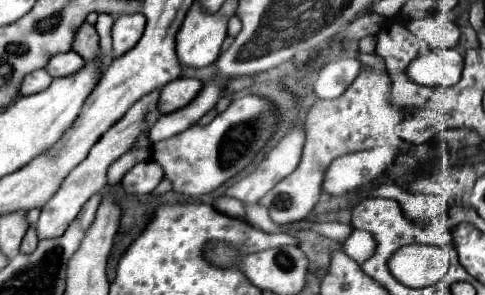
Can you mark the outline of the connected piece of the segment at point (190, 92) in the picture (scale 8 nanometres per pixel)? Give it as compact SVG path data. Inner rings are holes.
M177 78L161 88L161 100L159 100L159 112L169 114L183 106L187 106L203 88L203 82L193 78Z

